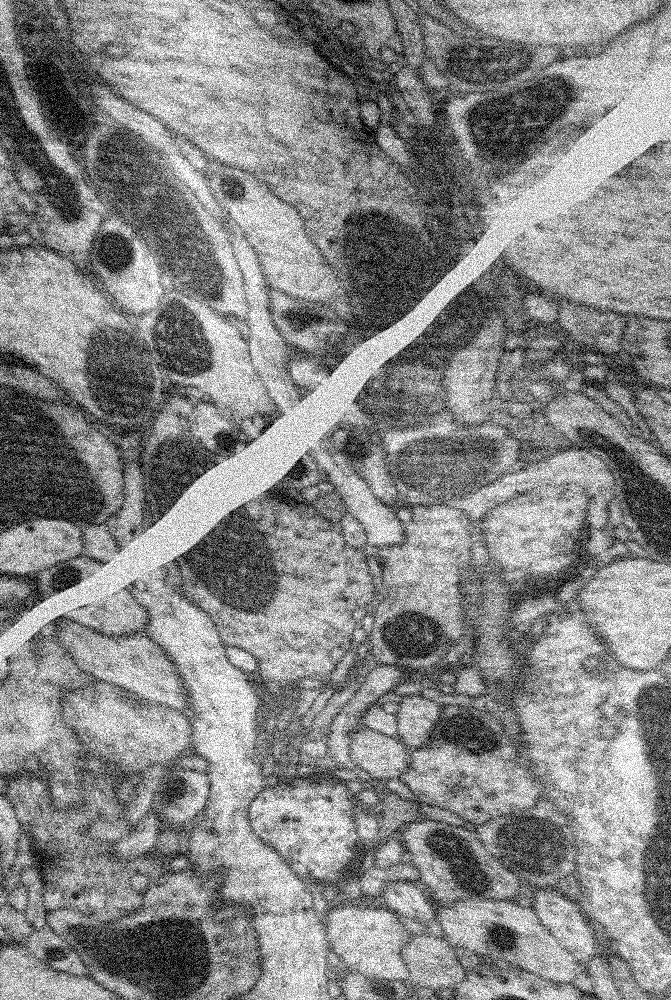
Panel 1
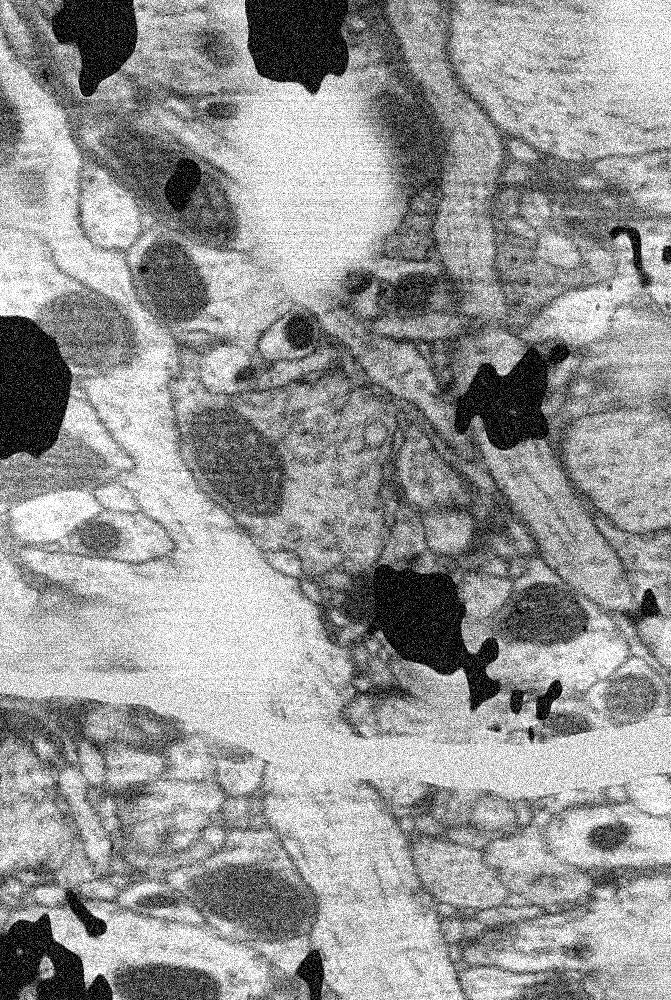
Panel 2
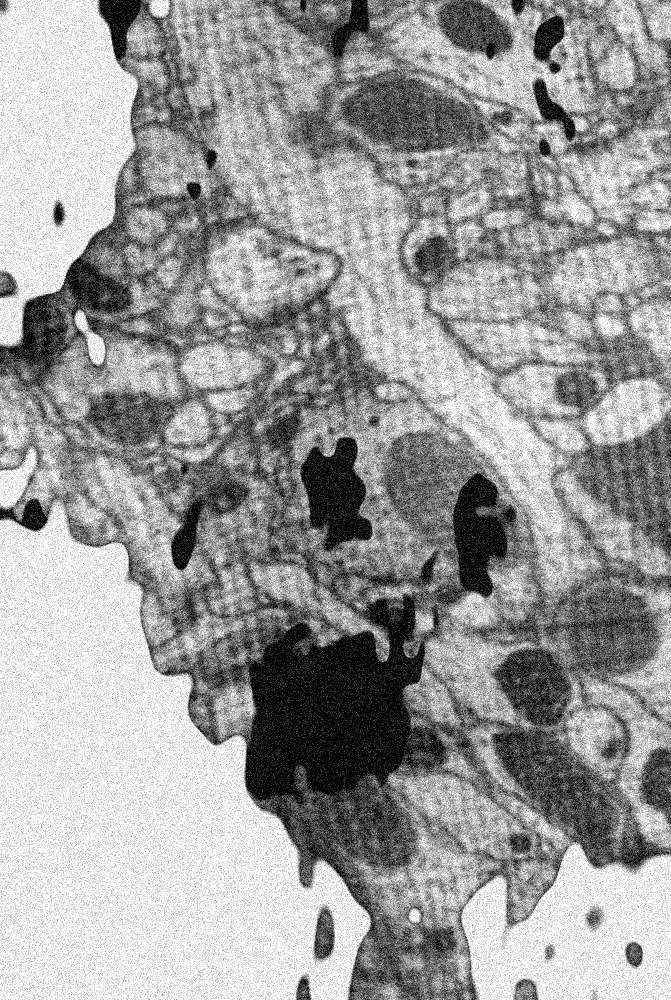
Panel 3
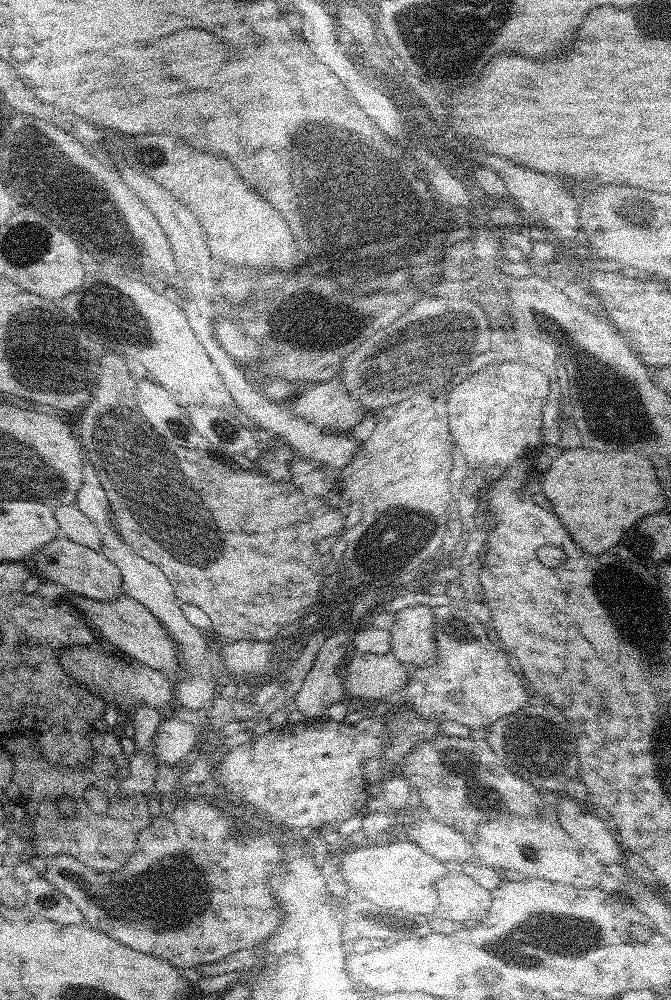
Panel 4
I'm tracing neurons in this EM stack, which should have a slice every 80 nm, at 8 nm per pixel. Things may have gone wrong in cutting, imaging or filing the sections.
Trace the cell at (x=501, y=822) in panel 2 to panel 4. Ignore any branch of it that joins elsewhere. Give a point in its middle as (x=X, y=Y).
(x=440, y=840)

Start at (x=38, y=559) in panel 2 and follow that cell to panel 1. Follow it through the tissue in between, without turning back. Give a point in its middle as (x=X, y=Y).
(x=138, y=664)

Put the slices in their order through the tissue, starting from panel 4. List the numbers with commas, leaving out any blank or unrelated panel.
4, 1, 3, 2

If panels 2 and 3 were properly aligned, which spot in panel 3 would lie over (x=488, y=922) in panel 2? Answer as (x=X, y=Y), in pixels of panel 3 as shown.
(x=149, y=110)

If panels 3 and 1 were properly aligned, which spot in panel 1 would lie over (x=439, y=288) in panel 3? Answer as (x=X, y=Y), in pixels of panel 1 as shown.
(x=170, y=745)

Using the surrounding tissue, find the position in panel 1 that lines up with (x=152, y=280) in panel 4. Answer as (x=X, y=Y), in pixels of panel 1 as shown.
(x=222, y=310)

